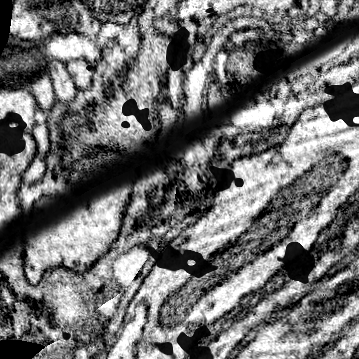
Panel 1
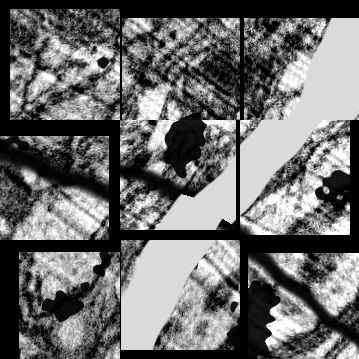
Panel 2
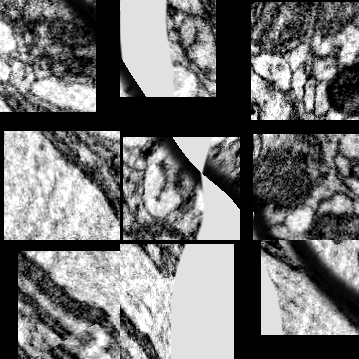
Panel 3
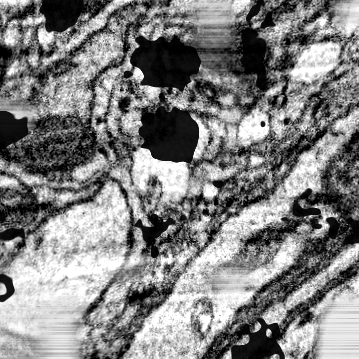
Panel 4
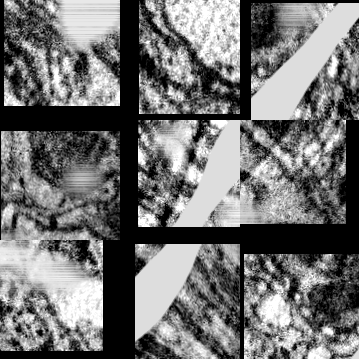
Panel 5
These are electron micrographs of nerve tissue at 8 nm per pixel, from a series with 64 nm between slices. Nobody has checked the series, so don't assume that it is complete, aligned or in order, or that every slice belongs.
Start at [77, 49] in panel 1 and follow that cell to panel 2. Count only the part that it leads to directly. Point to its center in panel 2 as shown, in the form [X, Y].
[24, 67]

